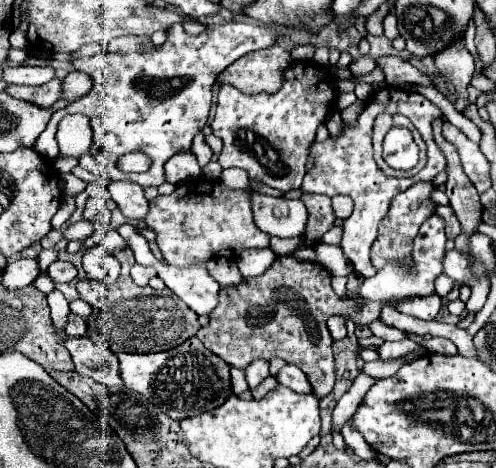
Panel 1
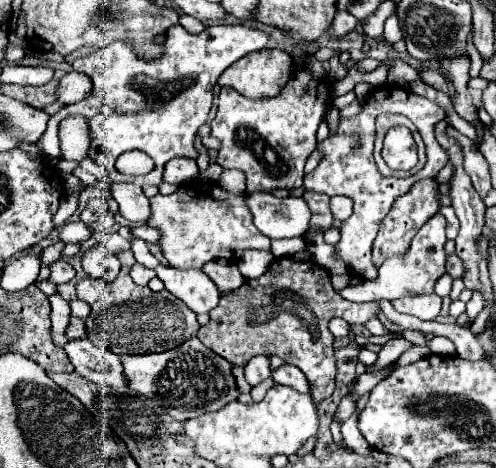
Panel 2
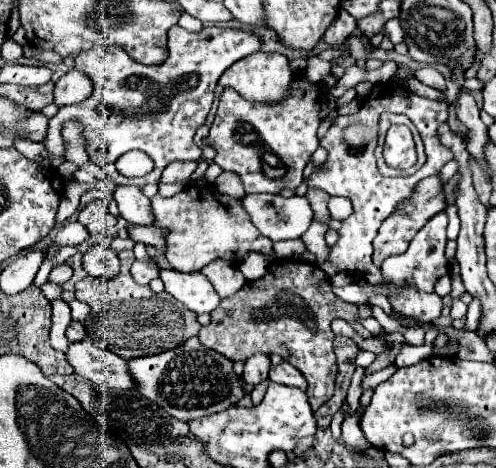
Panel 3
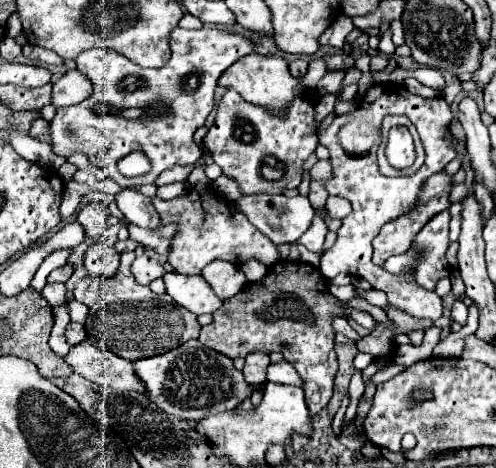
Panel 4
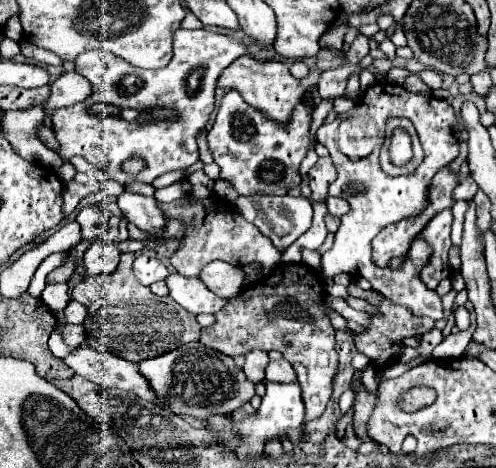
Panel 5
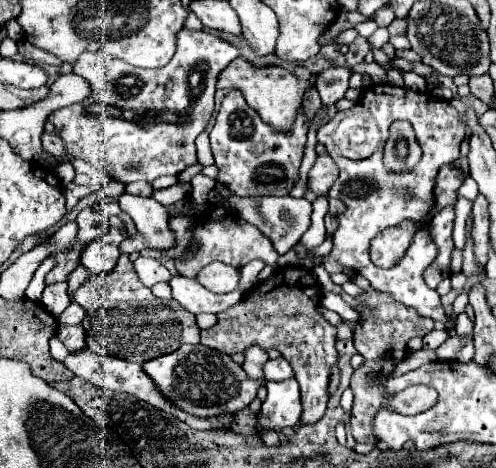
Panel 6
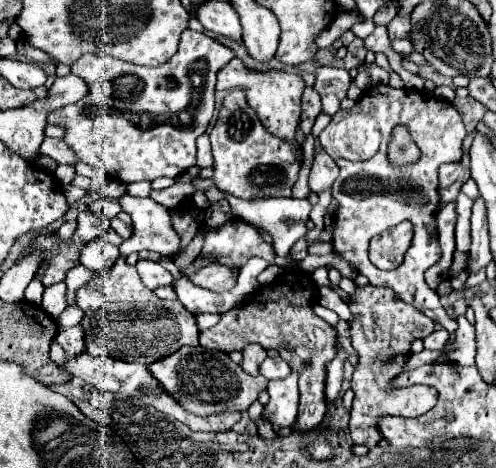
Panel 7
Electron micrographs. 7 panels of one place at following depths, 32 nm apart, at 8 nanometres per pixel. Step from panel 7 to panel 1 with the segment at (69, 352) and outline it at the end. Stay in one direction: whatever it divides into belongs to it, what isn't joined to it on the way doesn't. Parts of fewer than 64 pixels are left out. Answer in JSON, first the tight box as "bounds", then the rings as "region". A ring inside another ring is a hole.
{"bounds":[66,314,86,336],"region":[[[68,314],[68,322],[66,322],[66,334],[68,336],[84,336],[86,334],[86,322],[84,322],[84,318],[80,318],[80,316],[76,316],[76,314]]]}

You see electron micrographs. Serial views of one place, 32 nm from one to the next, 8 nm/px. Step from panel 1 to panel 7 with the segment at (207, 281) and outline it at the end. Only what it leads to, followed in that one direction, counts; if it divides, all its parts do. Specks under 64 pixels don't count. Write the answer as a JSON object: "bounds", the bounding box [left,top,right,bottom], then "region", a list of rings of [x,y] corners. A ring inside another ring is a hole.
{"bounds":[172,278,240,314],"region":[[[178,278],[172,282],[172,288],[176,292],[176,298],[182,302],[184,308],[192,314],[200,312],[212,312],[220,314],[226,312],[228,308],[234,308],[236,300],[240,300],[240,292],[210,292],[202,286],[196,286],[190,278]]]}

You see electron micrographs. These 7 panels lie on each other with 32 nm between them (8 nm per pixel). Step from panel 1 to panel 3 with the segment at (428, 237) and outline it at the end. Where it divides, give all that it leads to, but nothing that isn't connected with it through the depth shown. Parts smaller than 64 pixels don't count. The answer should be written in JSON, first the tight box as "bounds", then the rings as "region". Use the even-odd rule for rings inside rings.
{"bounds":[334,212,448,304],"region":[[[444,212],[436,214],[434,218],[430,218],[422,230],[414,236],[410,248],[404,254],[394,255],[384,260],[382,264],[382,284],[348,284],[344,288],[334,288],[336,294],[352,304],[366,304],[370,300],[370,296],[374,294],[384,294],[386,298],[396,296],[400,292],[400,288],[416,288],[420,292],[434,292],[434,284],[440,276],[448,274],[448,260],[444,256],[444,248],[446,248],[446,226],[448,226],[448,218]]]}

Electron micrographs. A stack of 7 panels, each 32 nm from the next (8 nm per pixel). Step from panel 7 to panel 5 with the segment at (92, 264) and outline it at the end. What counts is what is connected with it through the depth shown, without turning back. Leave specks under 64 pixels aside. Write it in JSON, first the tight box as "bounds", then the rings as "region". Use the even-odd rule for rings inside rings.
{"bounds":[84,240,120,276],"region":[[[96,240],[84,254],[84,266],[92,276],[112,274],[118,268],[118,262],[120,262],[118,248],[114,244],[100,240]]]}

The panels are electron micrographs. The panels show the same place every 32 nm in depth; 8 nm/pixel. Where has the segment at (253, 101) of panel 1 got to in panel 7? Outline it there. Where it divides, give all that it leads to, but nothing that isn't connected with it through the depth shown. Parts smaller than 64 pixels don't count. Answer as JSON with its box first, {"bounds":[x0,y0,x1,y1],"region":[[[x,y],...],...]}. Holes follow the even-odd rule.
{"bounds":[210,90,304,200],"region":[[[234,90],[232,96],[226,96],[218,112],[214,130],[210,132],[212,156],[214,156],[214,184],[218,190],[250,200],[250,198],[268,198],[268,196],[290,196],[294,182],[298,180],[300,158],[298,150],[304,144],[304,132],[298,126],[296,138],[292,144],[284,138],[278,138],[268,132],[260,122],[256,112],[248,106],[242,90]]]}

